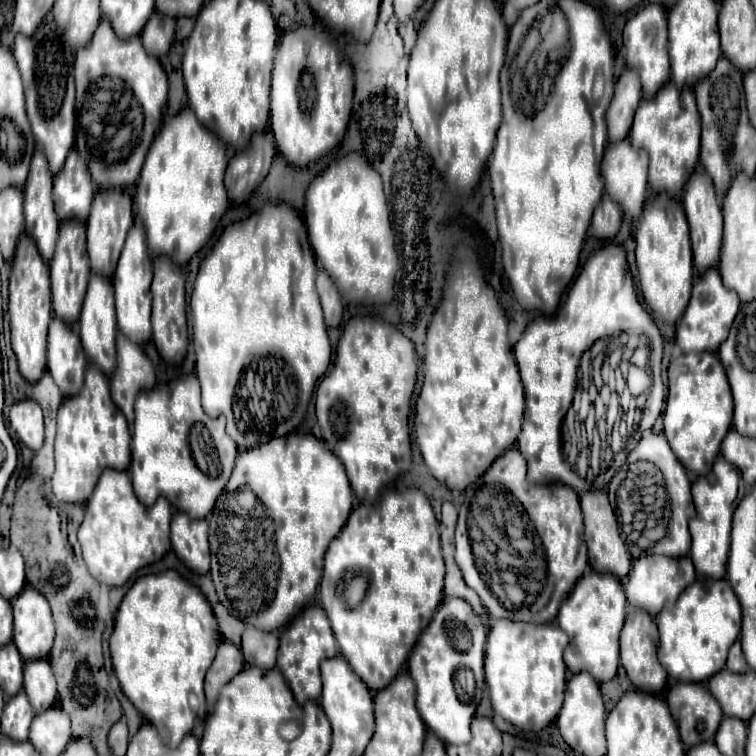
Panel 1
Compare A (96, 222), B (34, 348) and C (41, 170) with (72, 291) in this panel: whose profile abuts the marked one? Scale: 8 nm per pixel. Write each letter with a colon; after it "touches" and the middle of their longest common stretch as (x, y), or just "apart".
A: touches (86, 248)
B: touches (49, 288)
C: touches (56, 241)

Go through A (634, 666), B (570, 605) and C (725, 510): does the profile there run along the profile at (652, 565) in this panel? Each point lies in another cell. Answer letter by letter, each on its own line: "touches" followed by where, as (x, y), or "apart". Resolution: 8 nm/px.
A: touches (642, 609)
B: touches (625, 592)
C: touches (693, 564)

